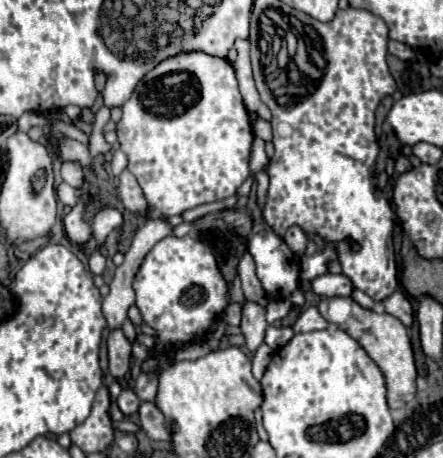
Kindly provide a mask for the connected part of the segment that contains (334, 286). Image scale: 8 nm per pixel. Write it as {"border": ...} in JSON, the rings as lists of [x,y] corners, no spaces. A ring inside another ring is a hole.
{"border":[[[322,275],[312,281],[312,291],[320,297],[350,297],[354,287],[346,275]]]}

